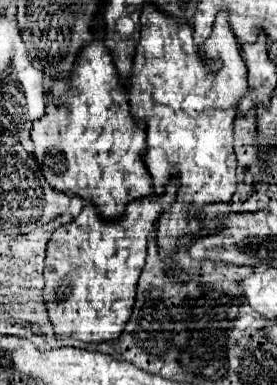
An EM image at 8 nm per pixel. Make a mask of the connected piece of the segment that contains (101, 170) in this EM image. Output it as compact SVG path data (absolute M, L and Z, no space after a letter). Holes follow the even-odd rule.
M96 16L94 22L96 22L96 40L90 46L86 46L84 52L80 52L70 78L54 80L52 90L46 92L46 102L48 102L46 116L34 122L32 142L34 142L34 156L42 170L42 176L54 190L80 196L92 202L96 212L106 220L118 220L118 216L126 212L126 206L132 200L140 200L152 194L152 180L142 162L144 124L132 120L126 90L116 74L110 52L106 52L102 44L102 24L100 24L102 20L98 20ZM52 98L58 98L62 104L54 106L50 102Z

